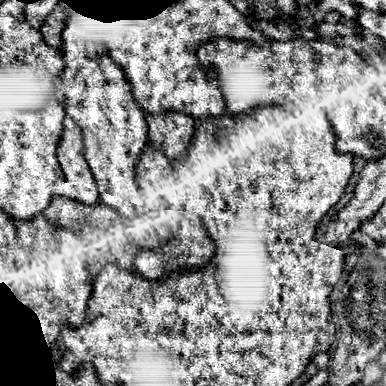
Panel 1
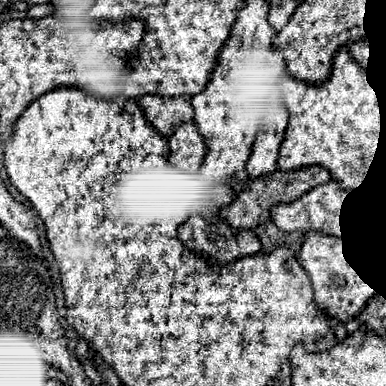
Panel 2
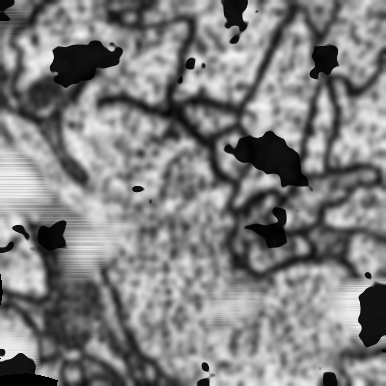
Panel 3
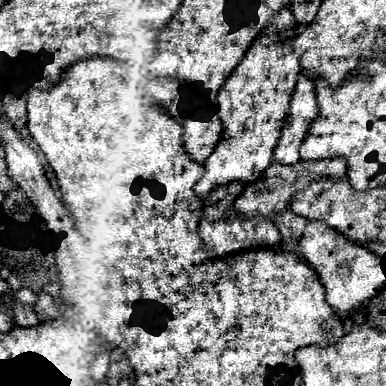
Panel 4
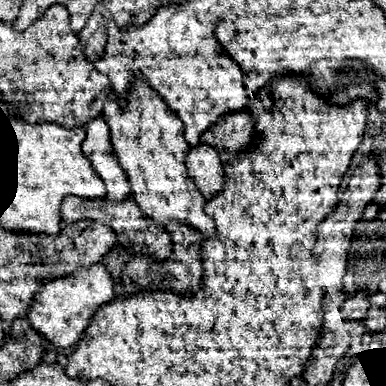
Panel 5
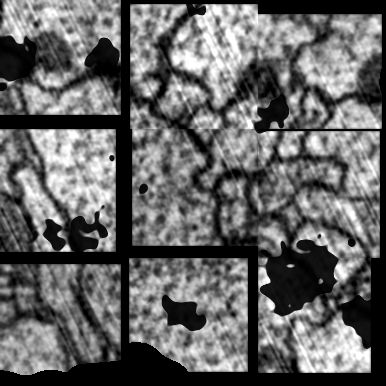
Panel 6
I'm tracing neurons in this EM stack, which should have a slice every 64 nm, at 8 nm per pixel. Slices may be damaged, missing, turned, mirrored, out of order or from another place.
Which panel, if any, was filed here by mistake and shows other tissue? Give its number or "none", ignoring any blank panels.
none

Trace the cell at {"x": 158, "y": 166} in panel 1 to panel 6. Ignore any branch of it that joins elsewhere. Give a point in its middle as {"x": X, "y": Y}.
{"x": 204, "y": 128}

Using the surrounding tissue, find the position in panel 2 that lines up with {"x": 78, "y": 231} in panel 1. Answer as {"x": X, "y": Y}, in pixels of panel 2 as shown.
{"x": 300, "y": 191}

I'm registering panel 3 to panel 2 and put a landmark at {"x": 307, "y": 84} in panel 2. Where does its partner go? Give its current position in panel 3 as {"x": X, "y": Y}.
{"x": 350, "y": 81}

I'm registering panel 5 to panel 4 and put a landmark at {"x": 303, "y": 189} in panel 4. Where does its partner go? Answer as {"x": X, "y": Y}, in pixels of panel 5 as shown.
{"x": 102, "y": 223}

